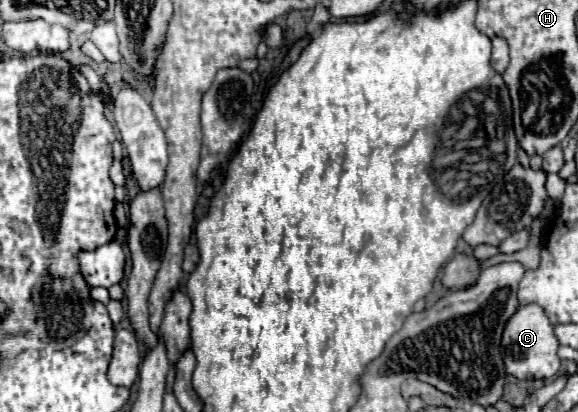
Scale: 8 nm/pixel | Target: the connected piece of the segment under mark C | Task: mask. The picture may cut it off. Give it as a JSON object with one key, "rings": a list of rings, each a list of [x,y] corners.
{"rings":[[[526,304],[516,310],[502,334],[502,352],[506,372],[518,380],[548,380],[554,378],[560,370],[558,358],[560,342],[554,334],[554,326],[550,324],[546,312],[538,304]]]}

